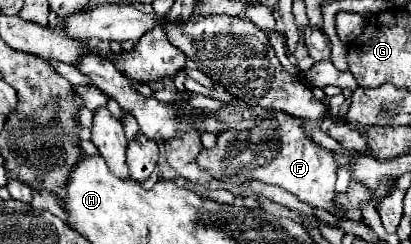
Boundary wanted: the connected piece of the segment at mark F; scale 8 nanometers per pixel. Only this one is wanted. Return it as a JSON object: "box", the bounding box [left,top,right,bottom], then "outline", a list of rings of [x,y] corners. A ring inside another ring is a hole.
{"box":[197,110,339,216],"outline":[[[267,110],[265,114],[247,122],[243,130],[227,130],[219,134],[215,148],[203,150],[197,156],[197,162],[221,182],[241,184],[255,178],[265,184],[281,186],[295,194],[301,202],[339,216],[339,208],[333,208],[339,162],[331,150],[319,146],[307,136],[301,118]]]}

